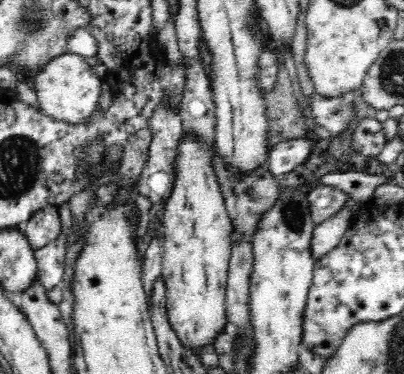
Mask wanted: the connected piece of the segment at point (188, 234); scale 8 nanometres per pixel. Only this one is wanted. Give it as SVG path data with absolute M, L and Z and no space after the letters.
M185 135L179 145L179 156L175 166L175 186L171 196L165 202L162 216L163 262L162 277L167 285L166 310L173 331L181 341L181 347L189 349L193 355L201 346L209 346L215 342L223 328L230 329L227 312L226 286L232 246L236 242L235 229L226 210L222 193L211 162L211 151L207 145L195 137Z

